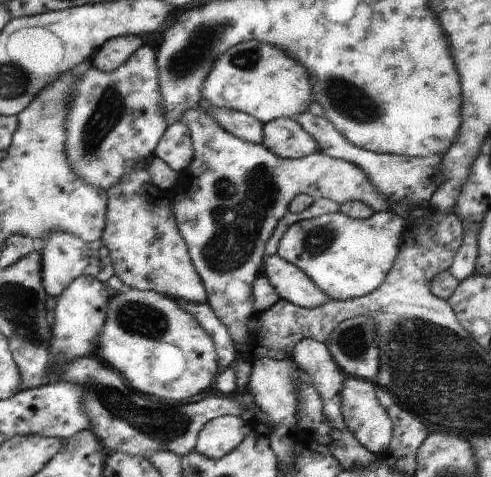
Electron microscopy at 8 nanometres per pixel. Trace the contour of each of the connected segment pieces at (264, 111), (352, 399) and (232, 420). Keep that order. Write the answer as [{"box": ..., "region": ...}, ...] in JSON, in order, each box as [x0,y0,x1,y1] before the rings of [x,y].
[{"box":[202,40,312,125],"region":[[[258,40],[240,42],[222,52],[202,86],[202,102],[211,108],[238,110],[258,119],[263,125],[279,117],[295,119],[298,114],[309,111],[312,98],[312,83],[306,68],[288,58],[280,48]]]},{"box":[341,377,392,457],"region":[[[348,377],[343,383],[341,412],[348,431],[359,440],[368,452],[380,457],[392,440],[392,422],[390,422],[390,416],[386,414],[386,410],[378,404],[375,388],[376,384],[368,380]]]},{"box":[194,416,251,460],"region":[[[220,416],[203,427],[194,451],[212,460],[226,457],[247,439],[251,426],[251,422],[238,416]]]}]

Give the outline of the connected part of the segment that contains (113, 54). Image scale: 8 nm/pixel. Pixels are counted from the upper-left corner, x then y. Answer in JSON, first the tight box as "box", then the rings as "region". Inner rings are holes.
{"box":[91,36,142,72],"region":[[[124,36],[108,41],[91,59],[100,71],[112,72],[129,61],[142,46],[142,37]]]}

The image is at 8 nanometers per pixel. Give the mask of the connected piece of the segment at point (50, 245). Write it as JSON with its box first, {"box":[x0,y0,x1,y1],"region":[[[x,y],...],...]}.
{"box":[40,232,115,299],"region":[[[52,232],[43,242],[40,254],[43,255],[43,288],[47,297],[57,299],[79,277],[90,276],[107,284],[115,275],[110,252],[102,240],[87,243],[68,232]]]}

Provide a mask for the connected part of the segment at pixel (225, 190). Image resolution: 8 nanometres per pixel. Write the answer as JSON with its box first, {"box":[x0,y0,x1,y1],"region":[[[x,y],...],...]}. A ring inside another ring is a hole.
{"box":[170,104,389,346],"region":[[[202,104],[186,110],[180,122],[186,124],[190,130],[193,144],[191,163],[196,161],[196,170],[200,174],[192,176],[186,196],[171,195],[170,199],[173,201],[176,218],[180,218],[179,230],[184,230],[184,240],[188,246],[192,246],[192,258],[196,258],[196,270],[200,270],[202,285],[206,288],[207,304],[227,327],[236,346],[242,346],[250,338],[248,320],[256,313],[251,287],[262,273],[268,238],[272,236],[284,214],[290,210],[290,205],[298,194],[308,194],[313,197],[313,201],[328,198],[339,206],[346,202],[362,202],[374,212],[388,211],[389,203],[378,188],[372,186],[366,172],[355,163],[331,158],[322,151],[303,158],[281,158],[262,144],[244,142],[229,134],[212,116],[210,109]]]}

